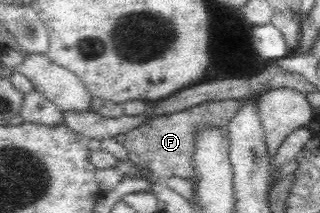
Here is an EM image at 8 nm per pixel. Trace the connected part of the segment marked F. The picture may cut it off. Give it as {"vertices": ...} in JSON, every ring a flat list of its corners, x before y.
{"vertices":[[224,99,224,101,206,101,194,107,186,107,182,111,174,111,168,115,158,115,146,119,142,125,134,127,125,134,123,146,126,148,127,157,154,172,159,180,169,177,183,177,192,179,193,167,191,157,193,141,206,126,228,126,230,119,238,113,243,99]]}

